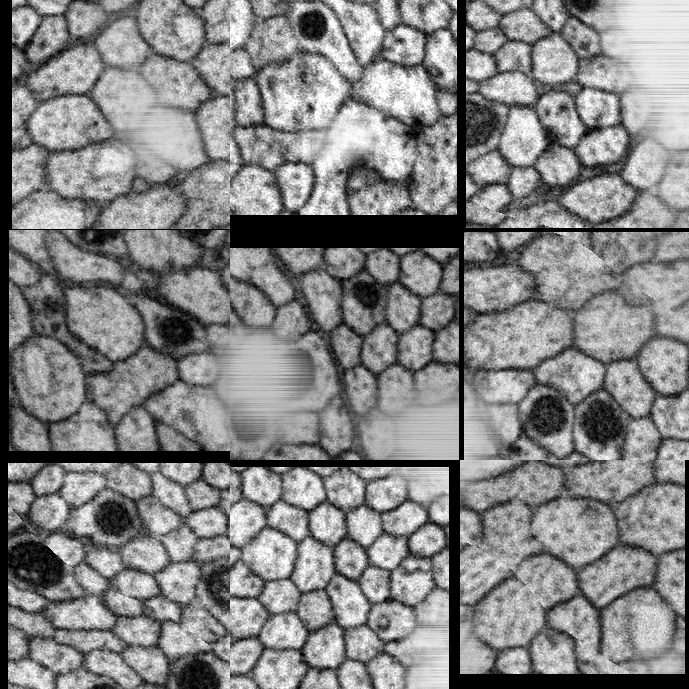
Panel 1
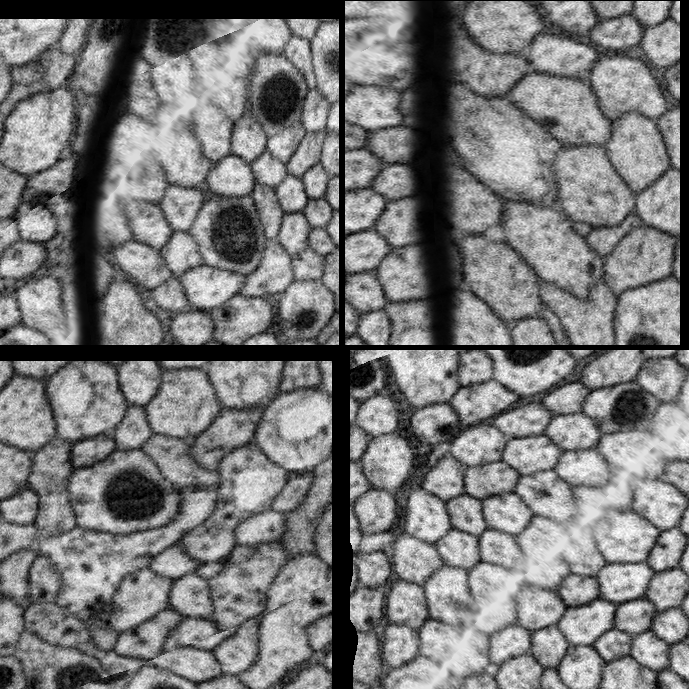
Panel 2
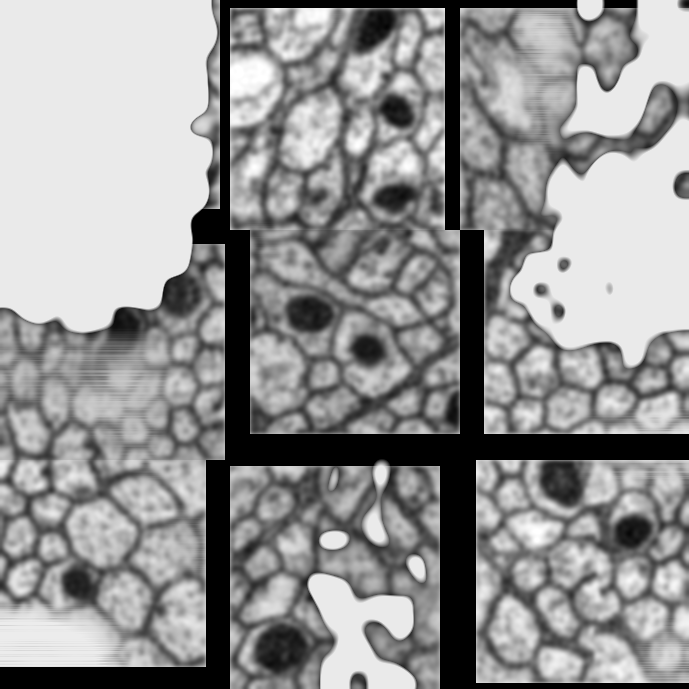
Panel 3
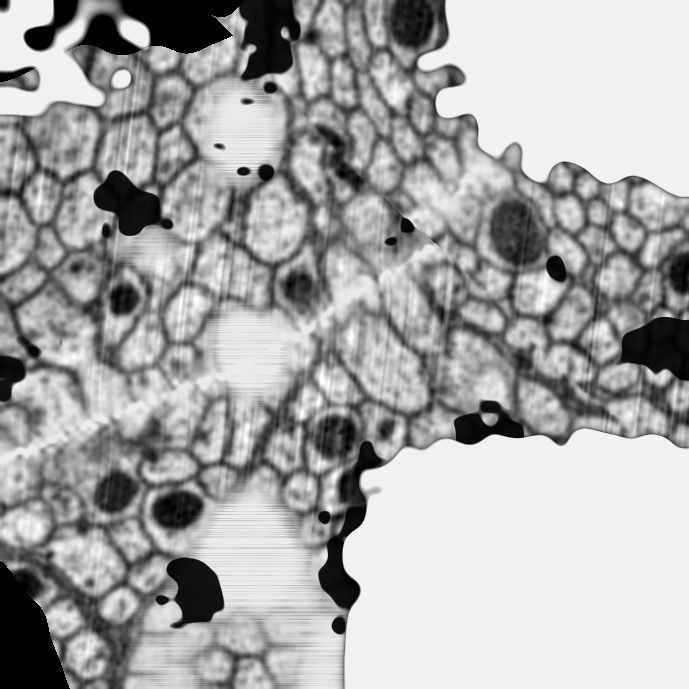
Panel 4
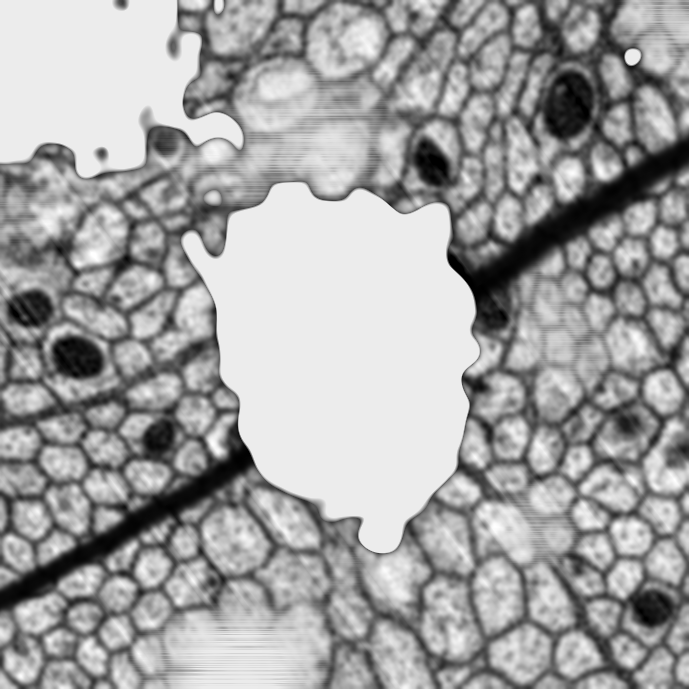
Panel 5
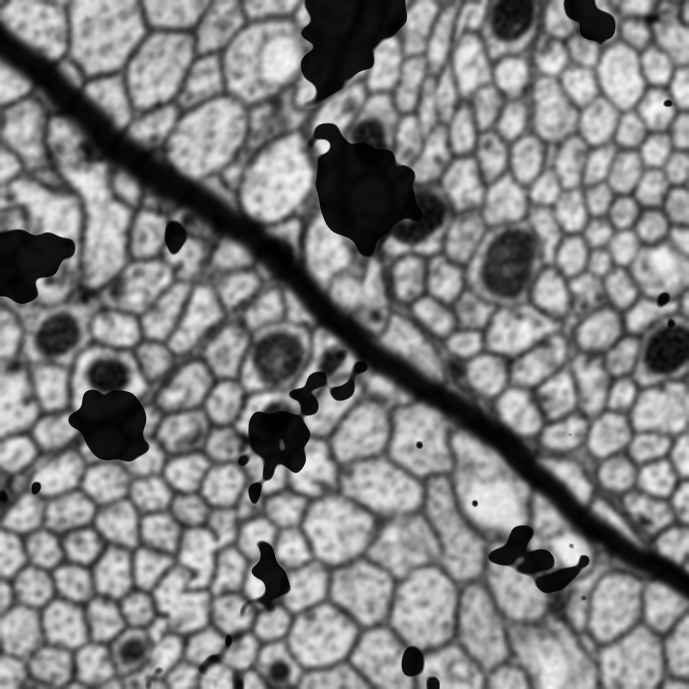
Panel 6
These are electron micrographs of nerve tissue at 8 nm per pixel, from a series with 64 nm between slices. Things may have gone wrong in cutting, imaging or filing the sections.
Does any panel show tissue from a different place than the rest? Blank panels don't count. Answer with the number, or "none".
none

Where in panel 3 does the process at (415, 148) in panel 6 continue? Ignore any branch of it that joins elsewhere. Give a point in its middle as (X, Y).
(436, 122)

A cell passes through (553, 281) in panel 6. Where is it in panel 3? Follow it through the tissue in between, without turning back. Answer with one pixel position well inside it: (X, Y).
(602, 486)

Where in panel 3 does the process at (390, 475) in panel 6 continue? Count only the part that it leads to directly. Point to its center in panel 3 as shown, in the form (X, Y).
(149, 501)

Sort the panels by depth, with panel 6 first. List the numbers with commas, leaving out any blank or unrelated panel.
6, 4, 1, 5, 2, 3

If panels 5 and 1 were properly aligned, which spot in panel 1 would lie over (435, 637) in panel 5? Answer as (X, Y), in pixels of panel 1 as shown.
(113, 184)

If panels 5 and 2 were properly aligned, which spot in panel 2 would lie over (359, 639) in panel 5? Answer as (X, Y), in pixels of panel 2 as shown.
(486, 223)

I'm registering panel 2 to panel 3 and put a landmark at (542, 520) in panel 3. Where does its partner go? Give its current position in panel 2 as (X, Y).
(209, 277)

